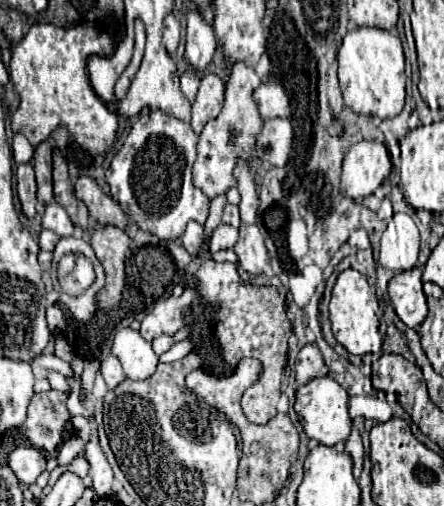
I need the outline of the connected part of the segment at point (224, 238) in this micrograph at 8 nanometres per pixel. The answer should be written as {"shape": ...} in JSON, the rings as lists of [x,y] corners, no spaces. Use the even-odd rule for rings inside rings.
{"shape":[[[220,224],[214,234],[212,234],[212,244],[210,244],[210,252],[218,252],[218,250],[230,250],[234,248],[238,240],[238,230],[234,226],[228,224]]]}

